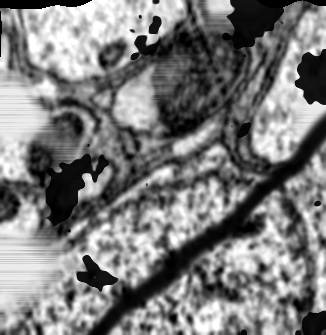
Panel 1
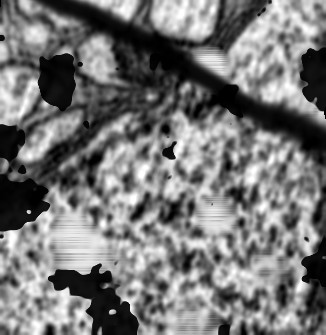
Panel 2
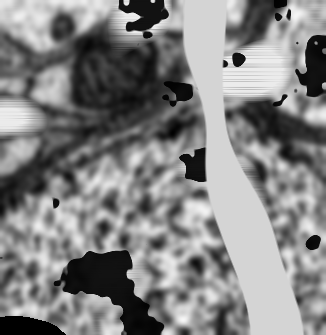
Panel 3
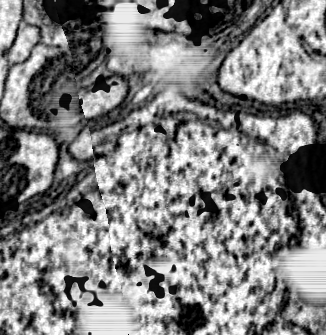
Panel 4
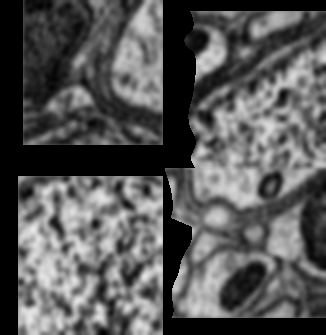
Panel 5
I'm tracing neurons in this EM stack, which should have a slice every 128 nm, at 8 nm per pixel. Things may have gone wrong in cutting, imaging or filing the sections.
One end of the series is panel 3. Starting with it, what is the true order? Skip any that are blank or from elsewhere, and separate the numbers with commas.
3, 2, 5, 1, 4

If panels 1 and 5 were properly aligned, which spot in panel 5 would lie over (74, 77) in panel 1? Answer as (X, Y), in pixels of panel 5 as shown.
(241, 203)

